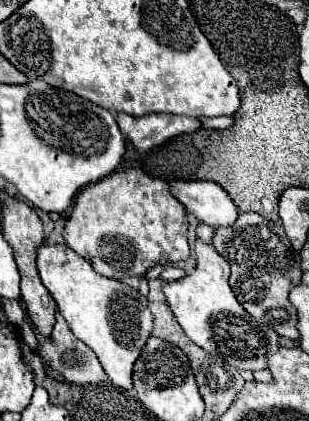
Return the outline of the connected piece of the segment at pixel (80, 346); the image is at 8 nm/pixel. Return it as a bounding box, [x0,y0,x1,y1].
[36,313,108,385]

